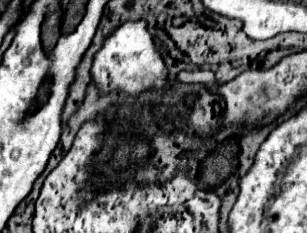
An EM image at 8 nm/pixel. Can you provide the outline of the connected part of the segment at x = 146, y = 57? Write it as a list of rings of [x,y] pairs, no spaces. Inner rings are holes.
[[[124,22],[116,28],[114,34],[110,34],[98,54],[94,56],[92,64],[92,82],[98,86],[102,94],[108,94],[112,90],[122,90],[132,96],[140,96],[148,88],[166,88],[166,66],[152,42],[152,36],[146,30],[146,22]],[[130,88],[138,88],[138,92],[130,92]]]

